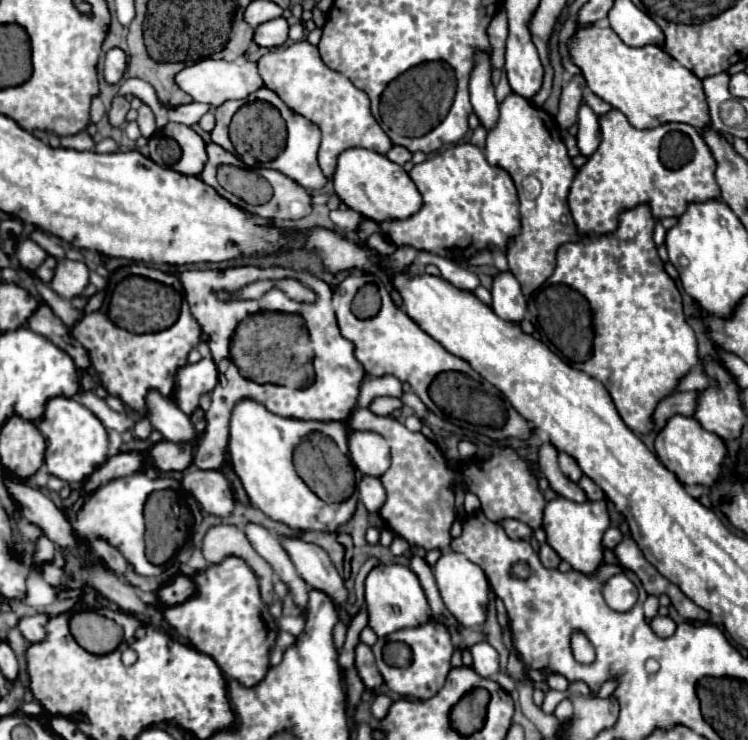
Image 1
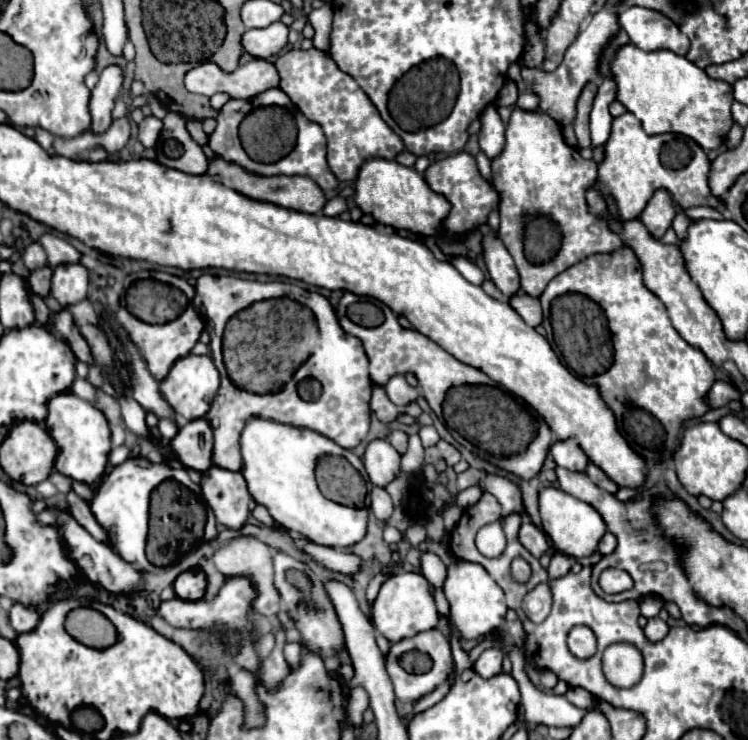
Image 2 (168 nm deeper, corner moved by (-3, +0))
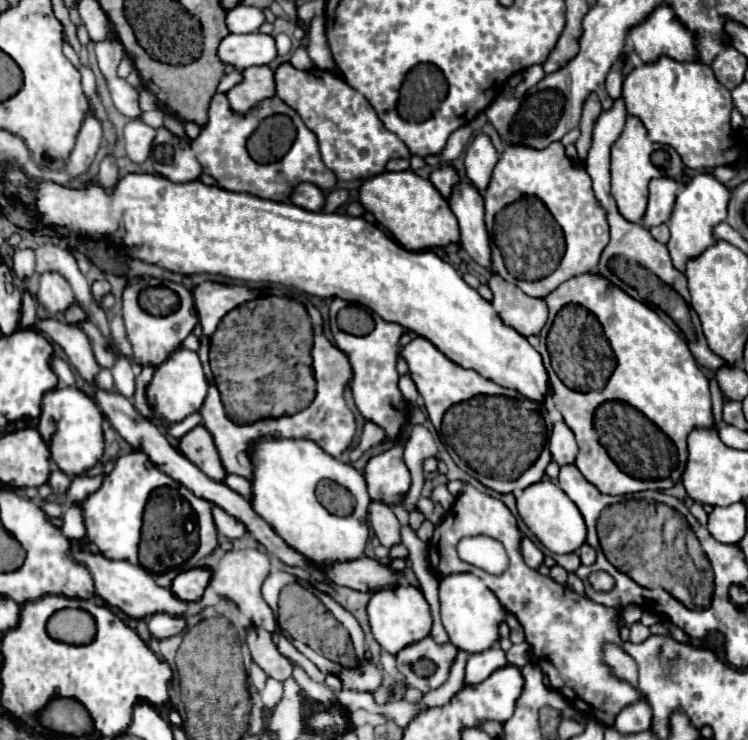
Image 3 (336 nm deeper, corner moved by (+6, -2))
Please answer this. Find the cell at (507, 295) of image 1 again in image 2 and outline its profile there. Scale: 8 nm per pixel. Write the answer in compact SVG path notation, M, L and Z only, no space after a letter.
M481 225L479 231L483 233L483 247L485 247L485 263L489 269L489 275L493 279L493 283L497 285L497 289L507 297L515 297L521 291L521 283L519 283L519 273L515 267L513 257L509 255L509 251L503 247L501 239L495 237L487 225Z

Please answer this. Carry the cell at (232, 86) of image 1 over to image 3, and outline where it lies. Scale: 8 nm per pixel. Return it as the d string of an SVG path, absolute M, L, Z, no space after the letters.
M266 65L244 69L244 81L228 91L230 107L236 115L246 115L262 99L274 97L274 71Z

